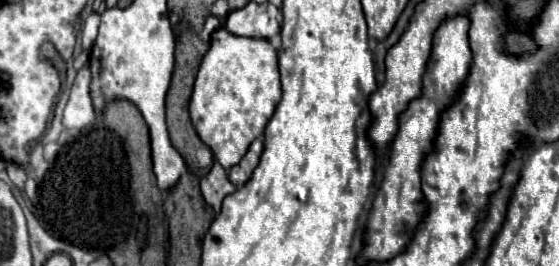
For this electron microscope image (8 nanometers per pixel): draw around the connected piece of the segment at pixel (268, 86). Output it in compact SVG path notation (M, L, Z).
M223 27L211 35L211 47L203 57L193 95L189 101L191 123L201 141L211 149L215 162L223 169L235 167L247 147L265 131L281 99L277 51L267 39L237 37Z

